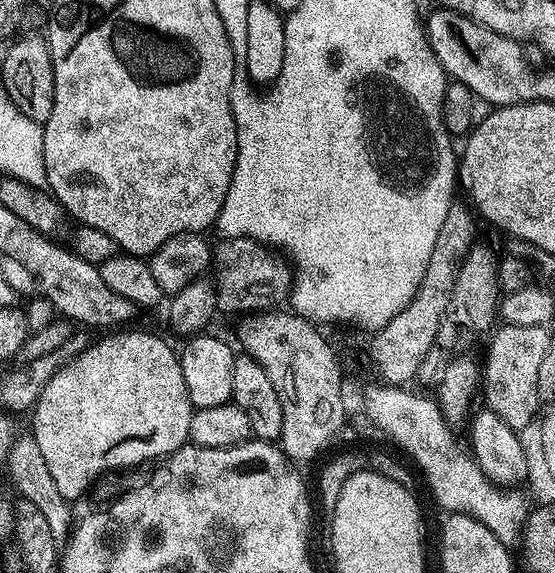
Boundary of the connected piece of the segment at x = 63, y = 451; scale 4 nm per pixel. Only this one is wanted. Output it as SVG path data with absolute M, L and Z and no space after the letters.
M114 331L106 336L110 337L89 344L82 355L50 379L30 413L30 435L46 458L46 467L58 491L70 503L79 502L94 482L109 471L128 471L163 459L188 441L194 410L186 391L186 379L182 379L177 350L152 333Z

